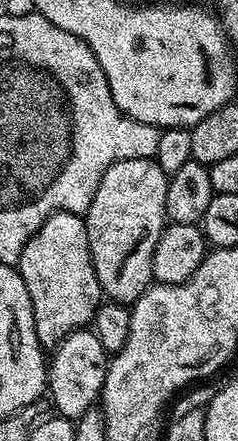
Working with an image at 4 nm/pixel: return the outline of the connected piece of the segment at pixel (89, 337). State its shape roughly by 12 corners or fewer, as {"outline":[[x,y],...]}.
{"outline":[[89,328],[47,362],[47,398],[76,420],[98,405],[110,355]]}

